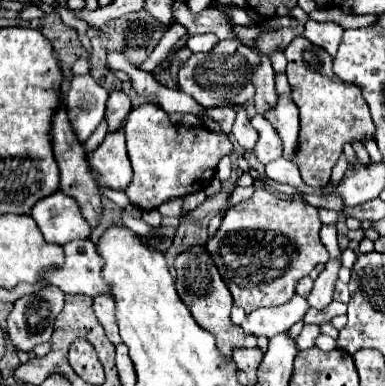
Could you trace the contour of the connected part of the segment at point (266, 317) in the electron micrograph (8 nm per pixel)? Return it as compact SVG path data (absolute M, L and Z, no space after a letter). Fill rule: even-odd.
M294 295L288 303L270 309L256 309L242 321L242 329L246 335L254 337L274 337L278 333L288 331L296 321L304 317L308 311L308 301L300 295Z

